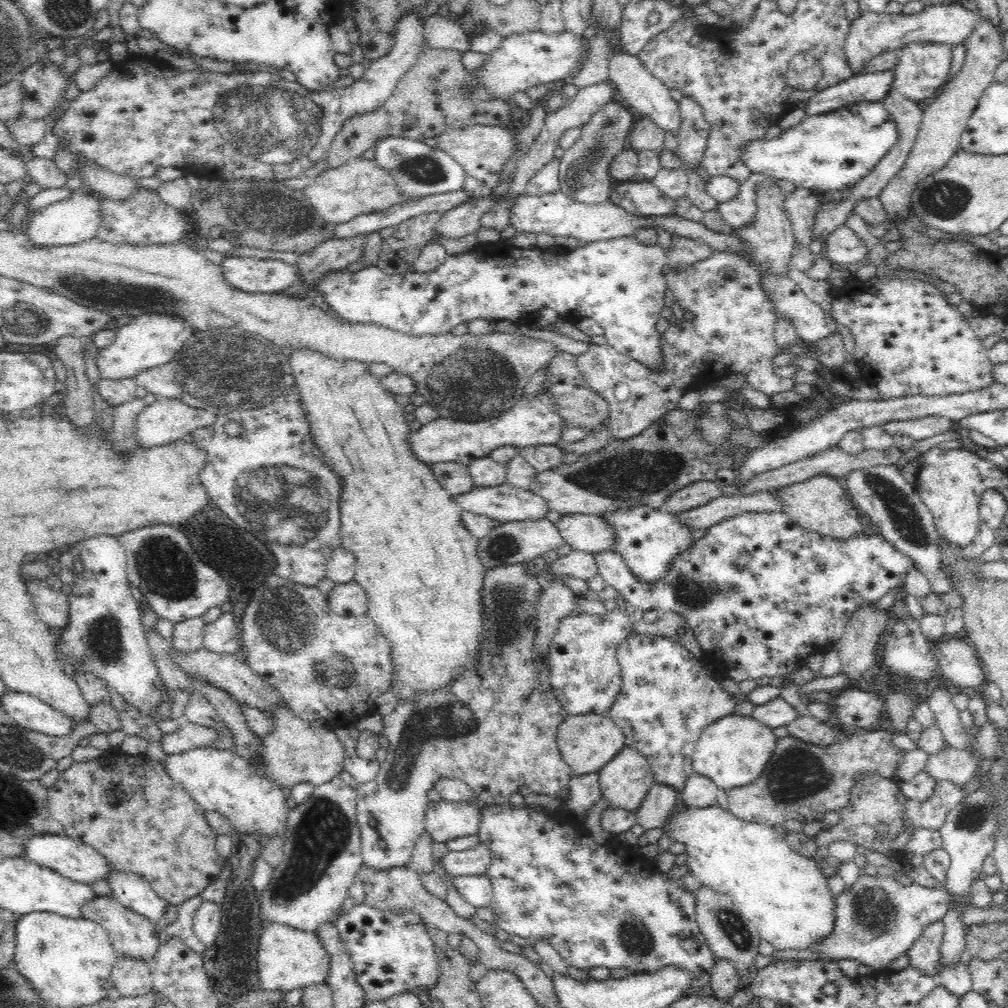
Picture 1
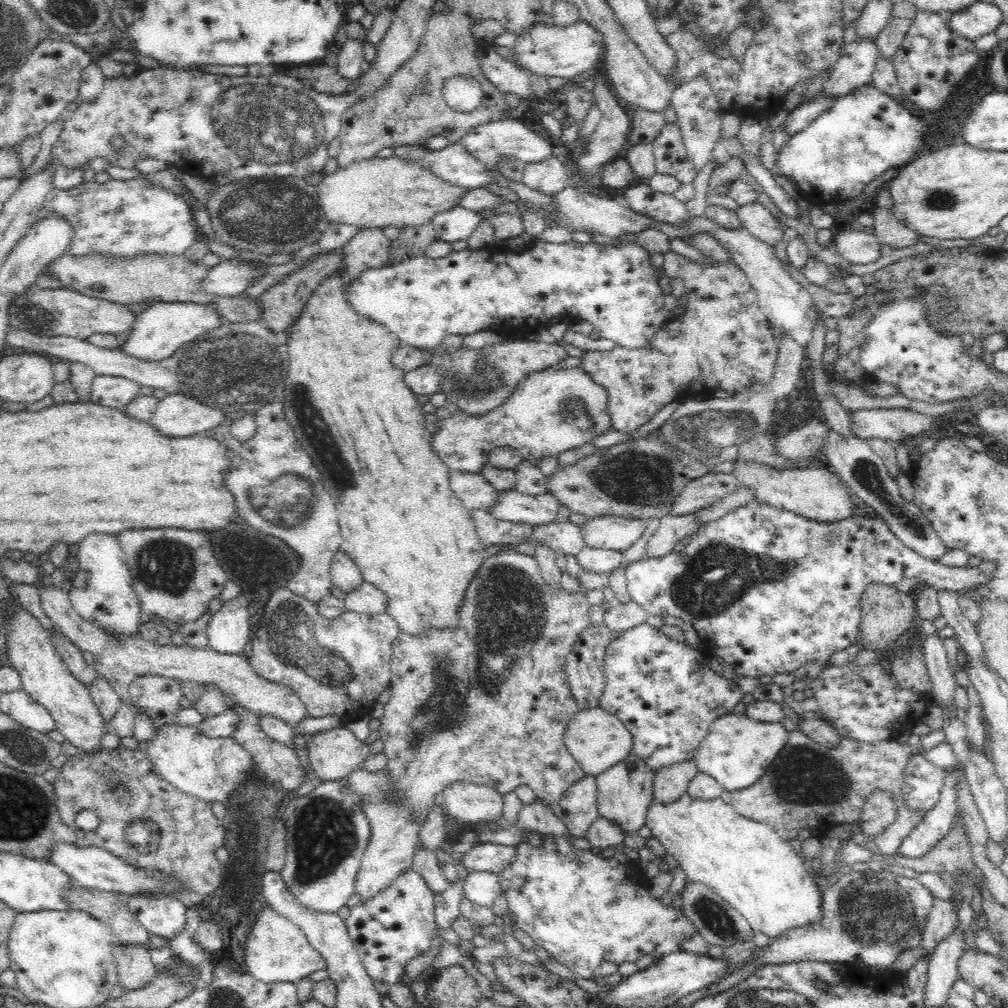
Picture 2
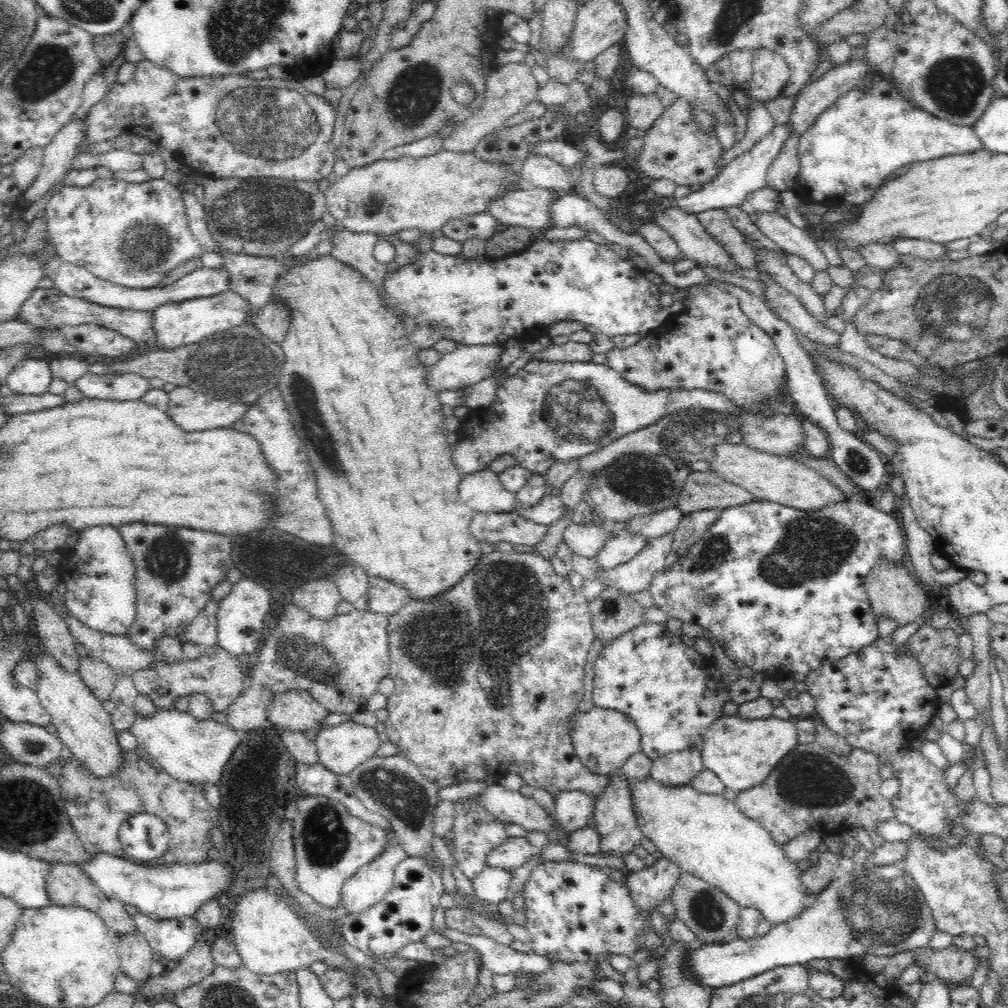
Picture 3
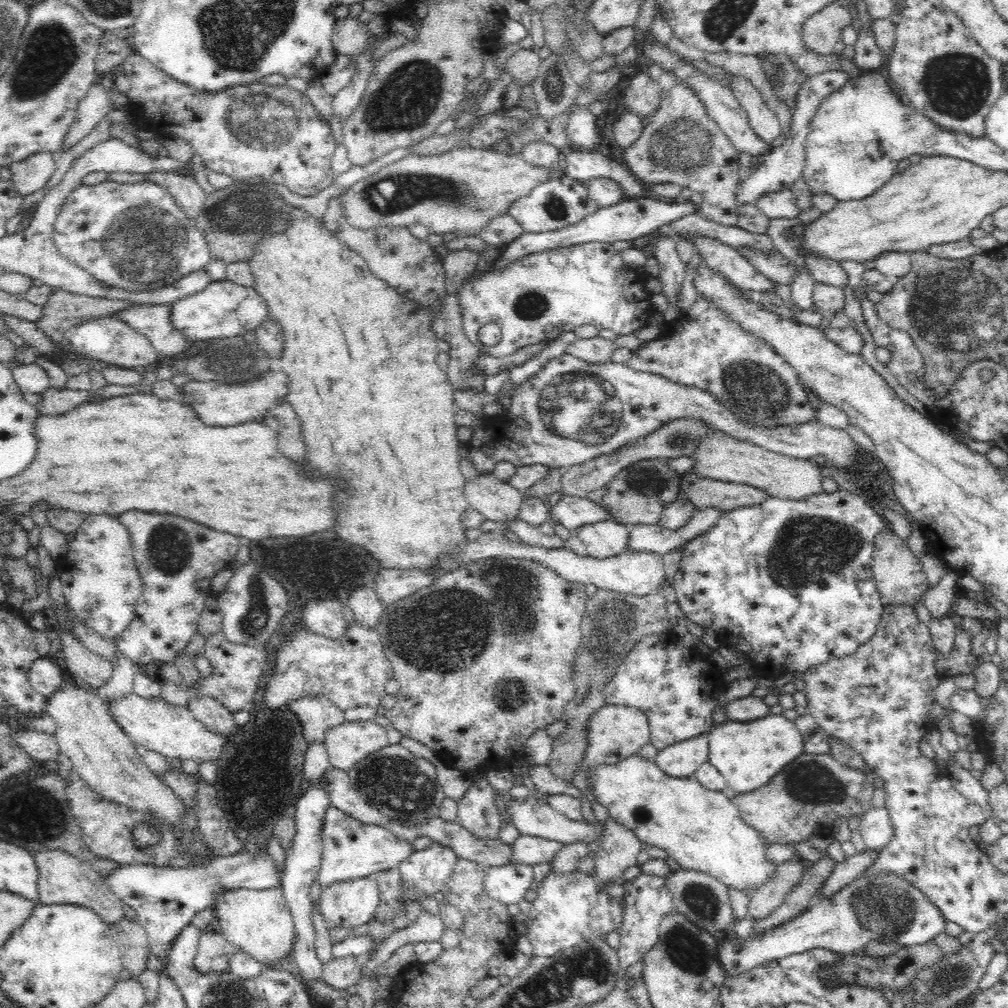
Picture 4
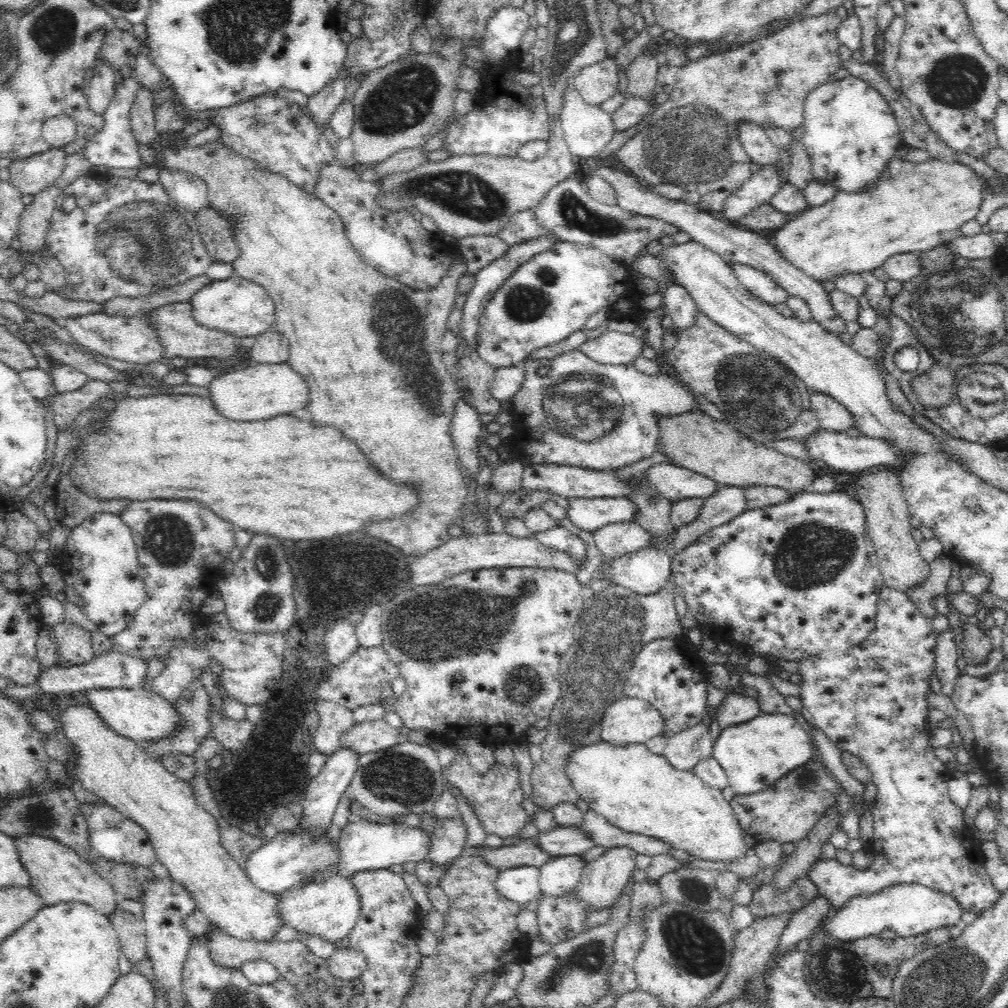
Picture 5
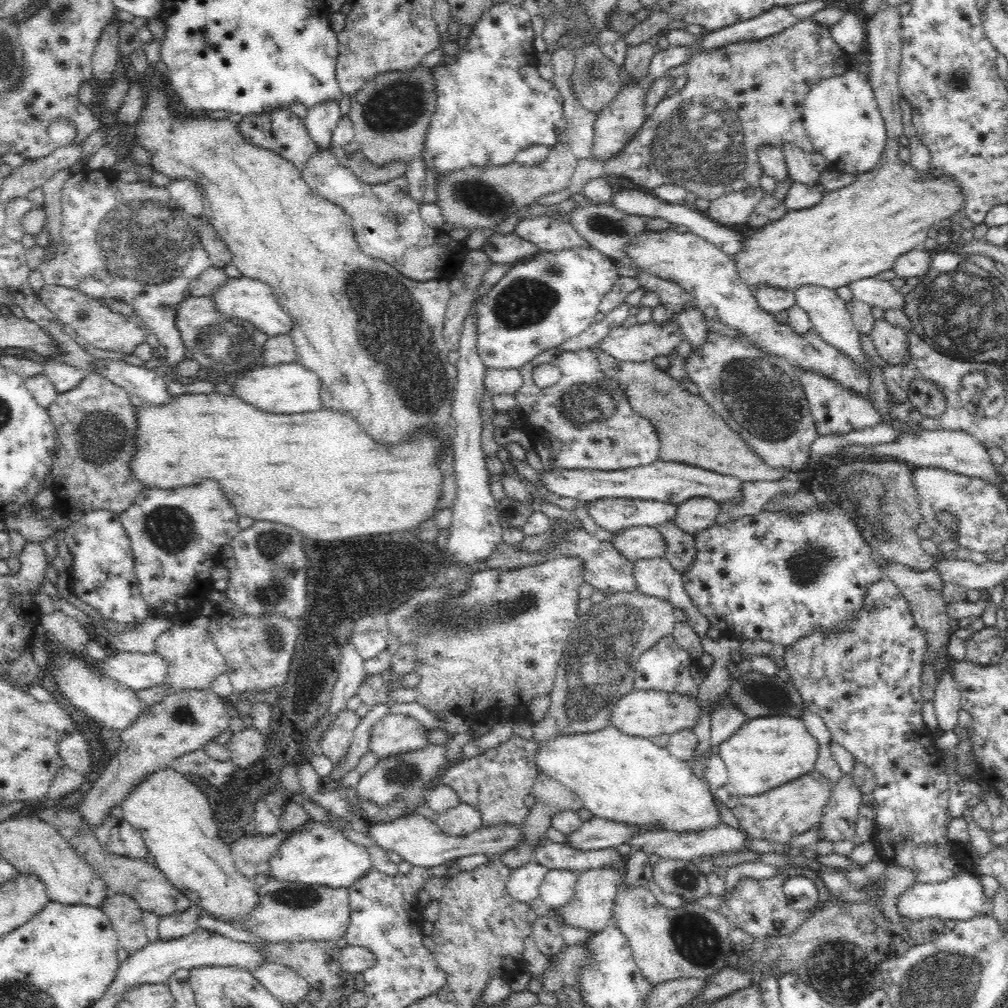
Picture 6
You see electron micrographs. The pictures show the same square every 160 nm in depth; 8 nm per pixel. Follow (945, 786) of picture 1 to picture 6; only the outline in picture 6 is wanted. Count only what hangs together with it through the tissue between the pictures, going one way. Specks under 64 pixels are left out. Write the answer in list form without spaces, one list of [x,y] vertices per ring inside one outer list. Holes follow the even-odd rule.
[[[812,769],[810,772],[768,790],[758,796],[740,796],[738,804],[731,808],[739,826],[753,838],[769,840],[786,845],[790,838],[804,834],[821,821],[823,808],[827,805],[834,784]]]

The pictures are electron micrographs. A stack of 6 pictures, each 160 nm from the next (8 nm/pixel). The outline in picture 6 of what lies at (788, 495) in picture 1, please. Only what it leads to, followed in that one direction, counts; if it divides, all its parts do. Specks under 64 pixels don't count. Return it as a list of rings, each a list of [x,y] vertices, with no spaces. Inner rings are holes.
[[[597,345],[590,350],[596,355],[604,374],[620,383],[636,413],[655,426],[661,440],[660,459],[698,466],[703,470],[736,478],[742,483],[794,478],[790,470],[766,464],[702,397],[686,391],[678,379],[660,369],[653,360],[622,362],[602,352]]]

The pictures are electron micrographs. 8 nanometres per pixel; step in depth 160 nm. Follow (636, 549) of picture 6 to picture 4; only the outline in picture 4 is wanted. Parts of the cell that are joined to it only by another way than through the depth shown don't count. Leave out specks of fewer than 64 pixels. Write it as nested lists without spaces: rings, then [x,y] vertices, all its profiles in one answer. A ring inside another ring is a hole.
[[[596,522],[575,530],[576,536],[584,543],[588,557],[608,559],[619,556],[628,548],[628,527],[620,522]]]

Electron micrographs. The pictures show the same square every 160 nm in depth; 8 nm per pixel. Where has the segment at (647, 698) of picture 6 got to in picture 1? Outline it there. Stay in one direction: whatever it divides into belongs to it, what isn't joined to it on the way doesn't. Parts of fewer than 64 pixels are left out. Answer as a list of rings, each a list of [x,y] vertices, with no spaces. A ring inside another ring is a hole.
[[[602,714],[568,715],[558,726],[556,742],[564,763],[570,766],[574,776],[599,772],[623,749],[623,730],[609,717]]]

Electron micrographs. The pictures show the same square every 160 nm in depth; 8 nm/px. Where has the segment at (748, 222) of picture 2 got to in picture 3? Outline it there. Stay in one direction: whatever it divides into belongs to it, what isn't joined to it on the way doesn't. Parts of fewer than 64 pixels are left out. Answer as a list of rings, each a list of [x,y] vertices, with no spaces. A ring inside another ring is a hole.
[[[777,211],[754,213],[751,221],[761,229],[764,236],[771,238],[786,255],[796,255],[808,261],[816,272],[828,272],[829,263],[822,250],[810,238],[806,229],[800,229]]]

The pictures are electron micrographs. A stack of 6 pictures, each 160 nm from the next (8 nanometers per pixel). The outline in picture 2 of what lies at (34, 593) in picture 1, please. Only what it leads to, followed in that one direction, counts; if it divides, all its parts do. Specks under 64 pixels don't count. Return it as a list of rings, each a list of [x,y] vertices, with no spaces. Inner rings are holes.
[[[55,586],[39,588],[39,597],[42,609],[54,627],[82,651],[92,653],[97,674],[110,683],[123,702],[134,705],[129,688],[136,677],[154,675],[186,683],[213,684],[228,696],[232,703],[243,706],[258,716],[272,715],[280,718],[293,727],[298,726],[300,720],[307,716],[304,703],[291,688],[270,682],[254,673],[244,654],[222,654],[209,647],[159,645],[143,639],[140,635],[128,636],[120,640],[115,638],[115,634],[108,634],[94,623],[83,620],[75,612],[69,594],[63,592],[61,588]]]

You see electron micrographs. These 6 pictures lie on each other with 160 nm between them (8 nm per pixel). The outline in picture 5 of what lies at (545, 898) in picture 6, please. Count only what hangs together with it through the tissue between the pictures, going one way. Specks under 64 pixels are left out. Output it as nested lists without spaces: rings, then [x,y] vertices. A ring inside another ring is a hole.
[[[581,855],[559,856],[539,868],[541,896],[560,896],[574,891],[580,882],[585,862]]]

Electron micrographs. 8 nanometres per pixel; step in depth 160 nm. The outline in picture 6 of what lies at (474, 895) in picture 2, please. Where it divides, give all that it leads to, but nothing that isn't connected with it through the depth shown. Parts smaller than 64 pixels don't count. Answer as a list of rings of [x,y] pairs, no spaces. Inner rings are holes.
[[[527,862],[523,867],[510,871],[506,881],[509,895],[518,902],[530,903],[539,898],[539,888],[549,868],[536,863]]]

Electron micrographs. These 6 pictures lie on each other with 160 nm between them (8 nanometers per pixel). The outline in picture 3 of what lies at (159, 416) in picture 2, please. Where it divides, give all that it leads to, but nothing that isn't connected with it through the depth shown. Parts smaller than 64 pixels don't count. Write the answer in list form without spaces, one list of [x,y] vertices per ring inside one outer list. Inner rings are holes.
[[[187,386],[169,392],[165,411],[171,421],[184,432],[202,432],[214,428],[228,428],[239,421],[252,403],[235,402],[226,398],[212,398]]]

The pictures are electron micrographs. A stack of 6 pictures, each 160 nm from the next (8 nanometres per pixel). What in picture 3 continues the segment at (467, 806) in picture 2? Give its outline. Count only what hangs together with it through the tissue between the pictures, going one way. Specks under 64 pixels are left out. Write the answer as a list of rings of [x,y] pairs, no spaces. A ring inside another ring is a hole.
[[[500,784],[488,785],[473,800],[503,823],[519,824],[527,832],[540,830],[548,834],[556,825],[535,799],[524,797],[520,791],[511,791]]]

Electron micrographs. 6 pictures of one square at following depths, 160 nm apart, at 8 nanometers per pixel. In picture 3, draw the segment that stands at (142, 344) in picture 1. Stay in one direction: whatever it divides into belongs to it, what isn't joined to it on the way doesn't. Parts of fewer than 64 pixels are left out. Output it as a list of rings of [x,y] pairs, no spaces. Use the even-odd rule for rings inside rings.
[[[226,290],[222,294],[214,294],[206,298],[195,298],[182,302],[167,302],[153,310],[152,326],[155,339],[148,345],[160,350],[172,350],[200,342],[211,334],[223,333],[248,322],[250,303],[242,296]]]

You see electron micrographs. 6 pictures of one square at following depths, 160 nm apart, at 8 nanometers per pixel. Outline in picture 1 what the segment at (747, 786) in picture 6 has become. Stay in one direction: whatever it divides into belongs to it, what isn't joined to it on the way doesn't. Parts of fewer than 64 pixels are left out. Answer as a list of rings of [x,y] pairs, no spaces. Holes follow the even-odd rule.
[[[733,713],[713,722],[702,731],[692,756],[693,770],[710,778],[719,789],[725,791],[746,786],[762,775],[772,758],[777,740],[772,728],[764,726],[752,715]]]

